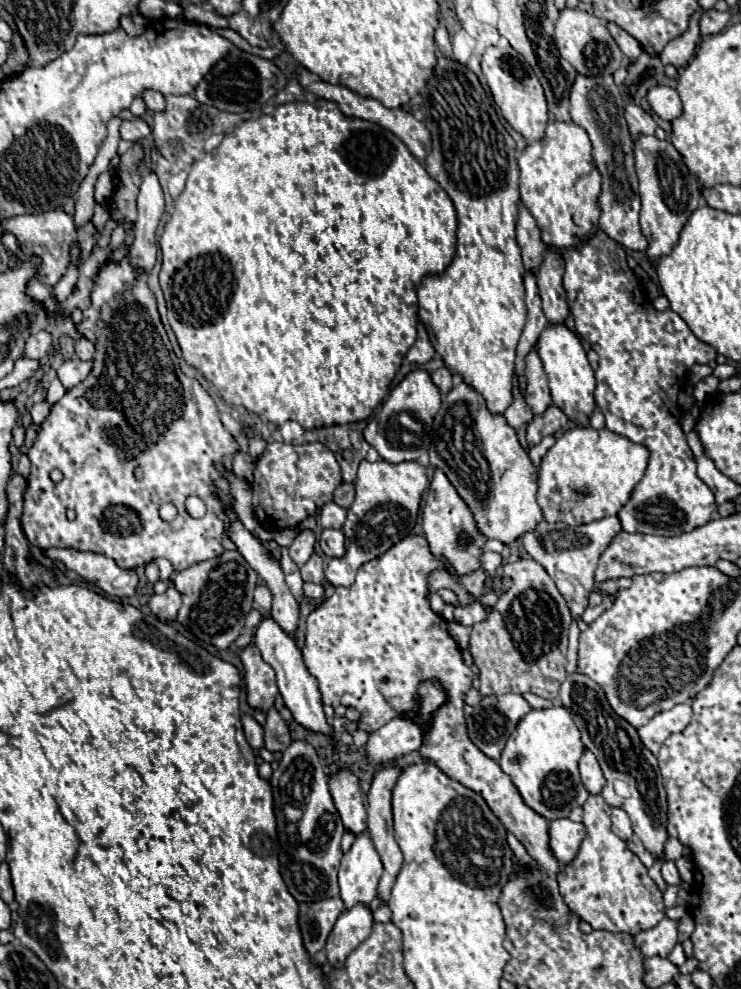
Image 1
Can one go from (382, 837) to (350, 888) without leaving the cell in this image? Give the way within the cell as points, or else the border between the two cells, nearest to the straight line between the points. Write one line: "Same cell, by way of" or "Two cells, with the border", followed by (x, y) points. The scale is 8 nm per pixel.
Two cells, with the border (368, 832), (384, 867), (377, 887), (377, 896)

